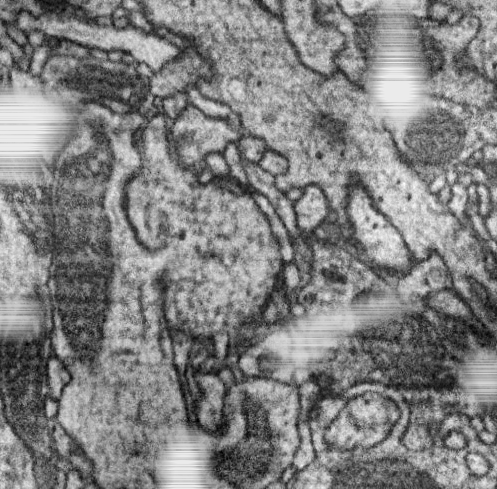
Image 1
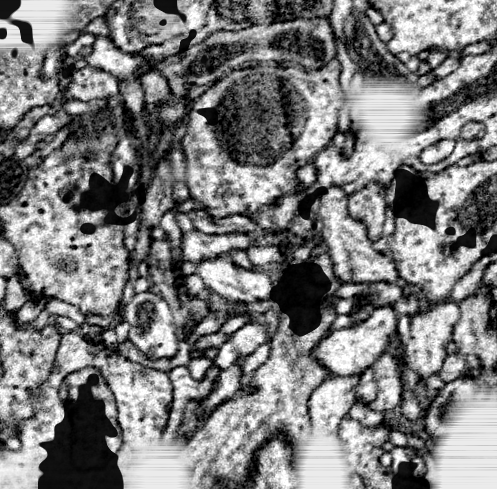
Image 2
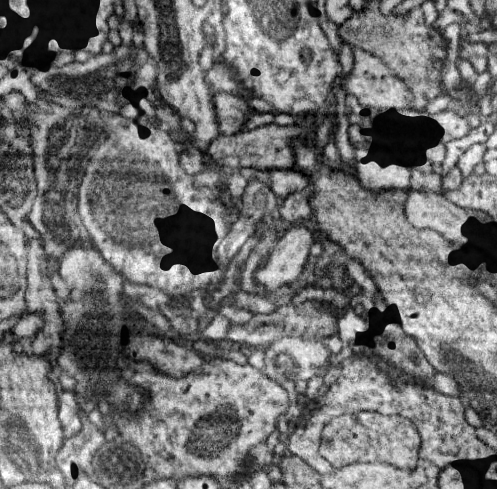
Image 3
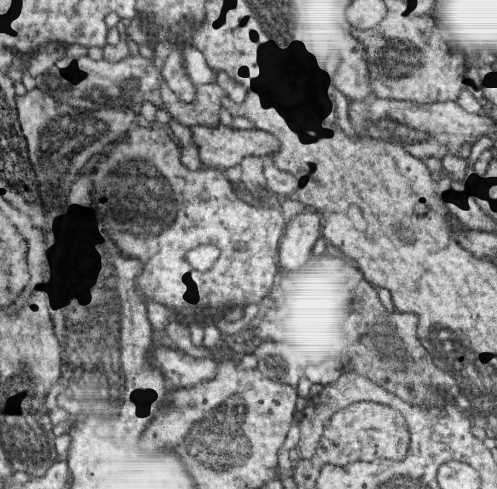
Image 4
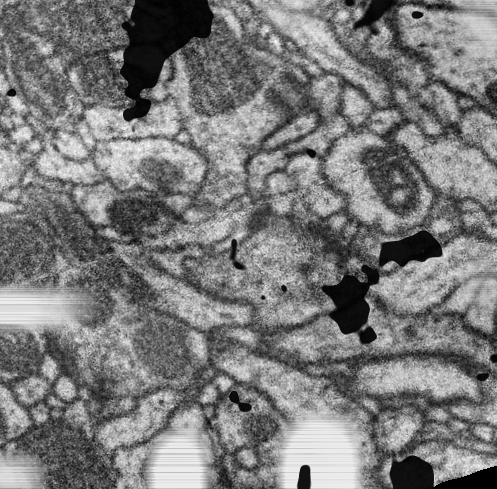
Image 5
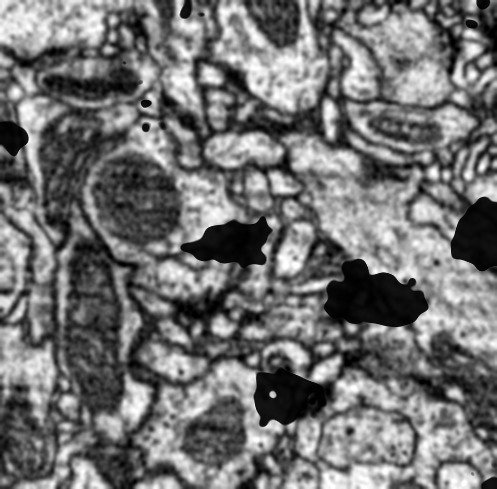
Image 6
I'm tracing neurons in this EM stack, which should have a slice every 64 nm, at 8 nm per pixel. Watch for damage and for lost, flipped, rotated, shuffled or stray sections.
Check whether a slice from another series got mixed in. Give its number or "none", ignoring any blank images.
5

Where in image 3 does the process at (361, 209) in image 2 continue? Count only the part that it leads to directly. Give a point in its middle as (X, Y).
(232, 112)

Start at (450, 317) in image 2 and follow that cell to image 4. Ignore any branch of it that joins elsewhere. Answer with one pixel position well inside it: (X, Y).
(352, 79)

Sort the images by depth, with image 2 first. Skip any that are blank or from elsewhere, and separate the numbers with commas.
2, 3, 6, 4, 1

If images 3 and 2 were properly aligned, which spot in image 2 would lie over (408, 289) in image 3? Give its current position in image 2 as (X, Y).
(248, 410)

